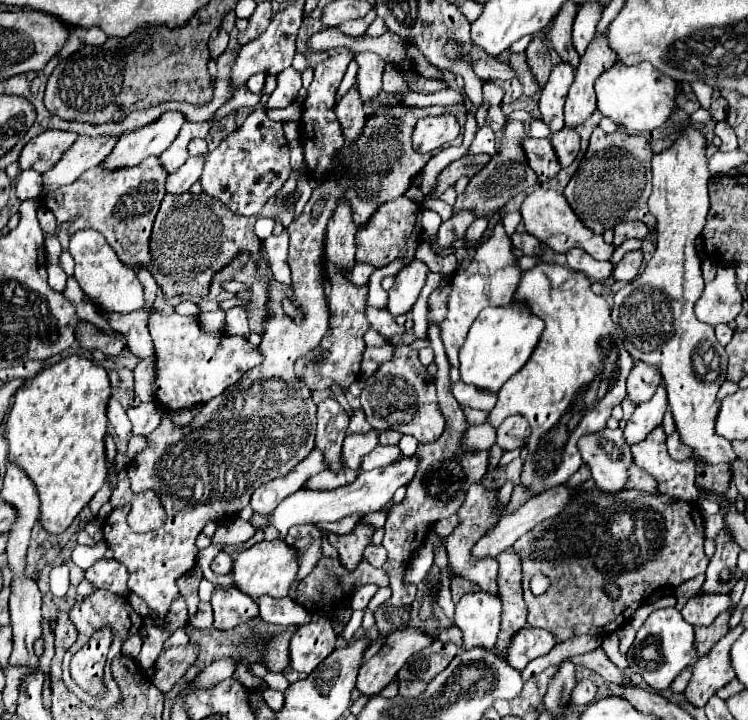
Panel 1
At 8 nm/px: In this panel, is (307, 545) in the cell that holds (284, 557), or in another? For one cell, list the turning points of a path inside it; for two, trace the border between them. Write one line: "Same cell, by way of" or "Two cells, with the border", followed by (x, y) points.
Two cells, with the border (285, 541), (287, 546), (293, 547), (298, 551), (298, 574), (295, 581), (291, 584), (288, 597)

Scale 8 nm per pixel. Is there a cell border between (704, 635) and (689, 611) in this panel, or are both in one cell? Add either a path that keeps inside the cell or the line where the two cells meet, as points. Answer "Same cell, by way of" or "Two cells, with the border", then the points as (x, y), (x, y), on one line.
Two cells, with the border (694, 627), (710, 626), (723, 611), (728, 609), (731, 610)

